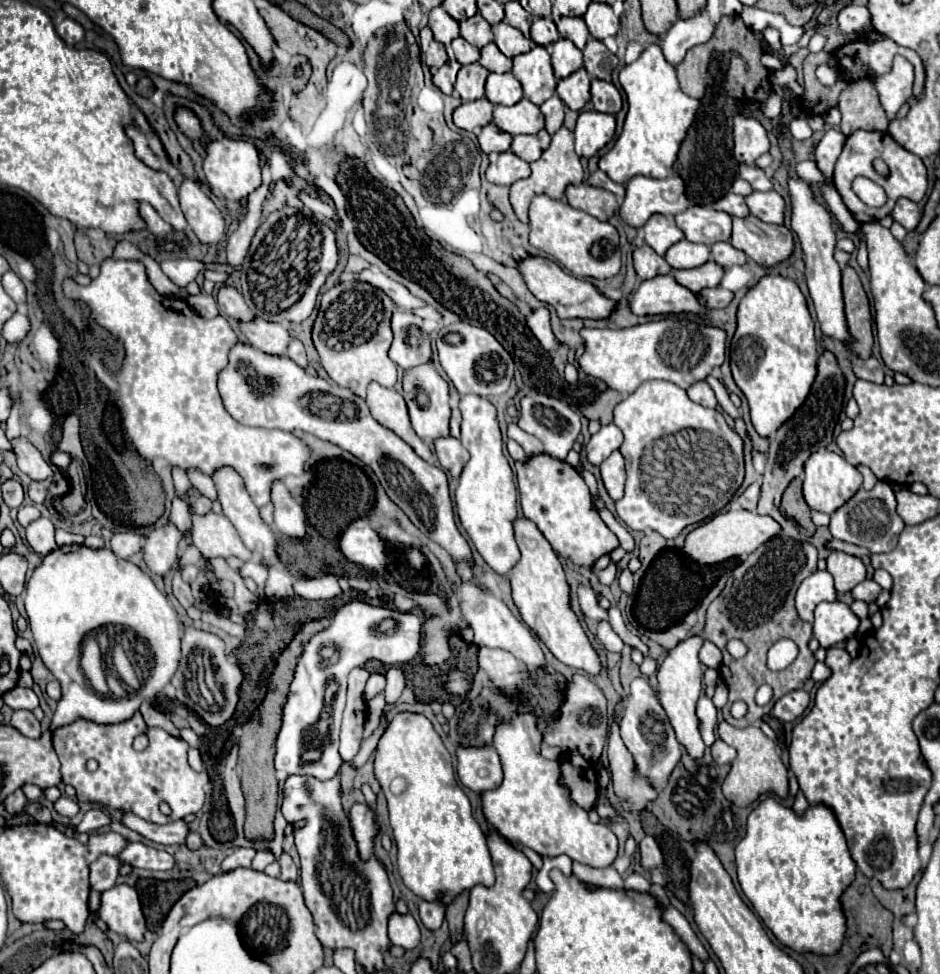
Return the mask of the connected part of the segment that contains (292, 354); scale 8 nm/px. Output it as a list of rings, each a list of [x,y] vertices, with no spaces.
[[[292,340],[290,342],[290,346],[288,346],[288,358],[294,360],[302,368],[308,366],[308,358],[306,358],[306,352],[304,352],[304,346],[302,346],[300,340]]]

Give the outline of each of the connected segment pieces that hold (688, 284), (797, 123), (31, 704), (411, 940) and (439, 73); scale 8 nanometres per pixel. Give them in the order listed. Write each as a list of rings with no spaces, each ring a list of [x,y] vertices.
[[[708,260],[706,264],[698,266],[698,268],[690,268],[690,270],[674,270],[674,278],[678,284],[682,284],[684,288],[692,290],[694,294],[698,294],[704,288],[714,288],[720,284],[724,276],[724,268],[718,266],[714,260]]]
[[[792,120],[790,122],[790,134],[794,136],[794,140],[806,140],[812,136],[812,128],[802,120]]]
[[[16,686],[12,690],[8,690],[4,696],[2,696],[4,704],[8,704],[12,710],[34,710],[40,706],[40,700],[38,696],[34,694],[34,690],[28,690],[28,688],[22,688],[22,686]]]
[[[398,912],[392,914],[388,922],[388,936],[392,944],[402,946],[404,950],[414,950],[420,944],[420,928],[410,914],[406,916],[400,916]]]
[[[448,60],[444,66],[440,66],[440,68],[434,72],[432,80],[434,80],[434,84],[436,84],[444,94],[452,94],[452,86],[454,86],[458,68],[460,68],[460,64],[458,64],[456,60]]]

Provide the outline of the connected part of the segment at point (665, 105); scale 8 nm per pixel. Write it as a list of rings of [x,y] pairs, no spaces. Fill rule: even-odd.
[[[648,44],[636,62],[626,64],[620,70],[620,84],[622,84],[622,88],[626,92],[626,98],[628,98],[628,114],[626,114],[624,130],[618,136],[618,140],[614,142],[614,148],[610,152],[606,152],[598,162],[600,170],[604,170],[614,182],[620,182],[620,184],[626,184],[632,176],[638,176],[638,174],[650,176],[650,178],[666,178],[672,170],[672,164],[674,164],[676,156],[678,156],[680,142],[684,140],[684,134],[688,132],[690,124],[694,122],[694,114],[696,114],[700,102],[696,98],[686,96],[680,90],[676,70],[664,58],[662,48],[658,44]]]

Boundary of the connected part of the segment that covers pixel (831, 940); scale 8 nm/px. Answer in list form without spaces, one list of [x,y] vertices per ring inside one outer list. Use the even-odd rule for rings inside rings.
[[[776,798],[762,800],[750,812],[746,822],[746,836],[736,846],[736,868],[742,892],[746,894],[762,922],[784,946],[796,952],[816,950],[816,954],[834,954],[836,950],[840,950],[840,938],[844,938],[840,894],[852,884],[856,862],[850,856],[844,832],[830,806],[814,804],[808,806],[802,816],[798,816],[792,808],[780,804]]]

